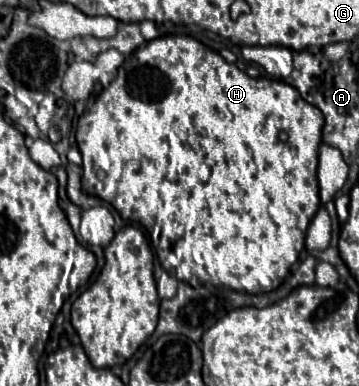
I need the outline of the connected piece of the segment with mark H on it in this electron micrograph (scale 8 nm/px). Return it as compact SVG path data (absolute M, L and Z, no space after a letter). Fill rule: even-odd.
M168 35L146 42L138 50L134 50L124 64L118 68L116 78L108 88L102 90L100 98L80 116L76 128L76 142L82 154L82 170L84 170L84 190L88 194L100 196L110 202L124 220L140 222L150 234L152 248L168 274L175 274L179 281L192 287L201 284L222 284L232 290L248 294L272 292L290 276L292 266L296 264L300 252L304 250L306 228L312 222L314 214L320 208L318 196L318 146L322 142L322 126L324 116L318 108L302 100L300 92L280 80L270 78L250 78L246 72L238 70L236 64L228 64L218 52L208 48L198 40L186 35ZM98 172L106 172L106 178L100 180Z

